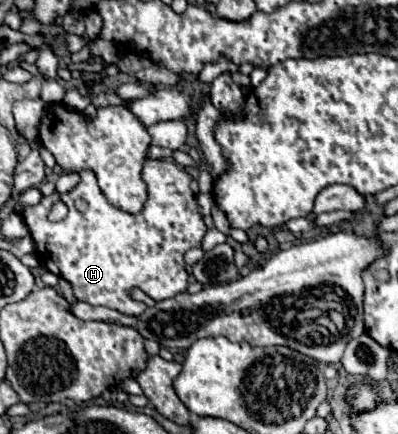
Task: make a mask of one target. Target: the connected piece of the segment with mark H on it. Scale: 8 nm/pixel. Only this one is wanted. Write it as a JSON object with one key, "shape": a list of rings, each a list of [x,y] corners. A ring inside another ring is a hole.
{"shape":[[[149,159],[143,167],[143,179],[149,189],[149,199],[139,215],[129,215],[111,207],[99,193],[93,171],[83,171],[79,185],[69,193],[55,191],[53,195],[43,197],[39,205],[27,205],[19,211],[33,237],[39,263],[53,275],[67,279],[79,301],[85,299],[91,305],[103,305],[133,317],[147,308],[146,304],[131,297],[131,289],[135,287],[153,301],[163,301],[187,291],[189,275],[185,271],[183,255],[193,247],[201,247],[207,231],[207,225],[199,215],[197,197],[189,187],[193,177],[183,167],[167,159]],[[59,199],[65,201],[69,213],[63,221],[51,223],[47,219],[49,207]],[[77,199],[87,203],[85,211],[75,207]]]}

